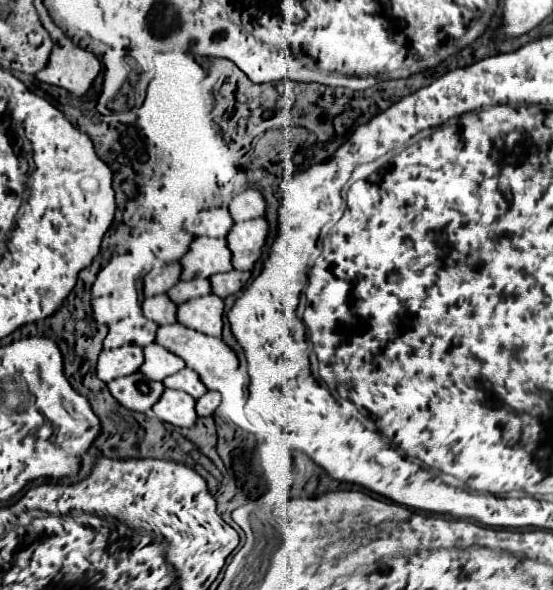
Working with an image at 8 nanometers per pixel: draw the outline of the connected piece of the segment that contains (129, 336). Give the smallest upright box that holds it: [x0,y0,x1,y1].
[103,315,157,349]

